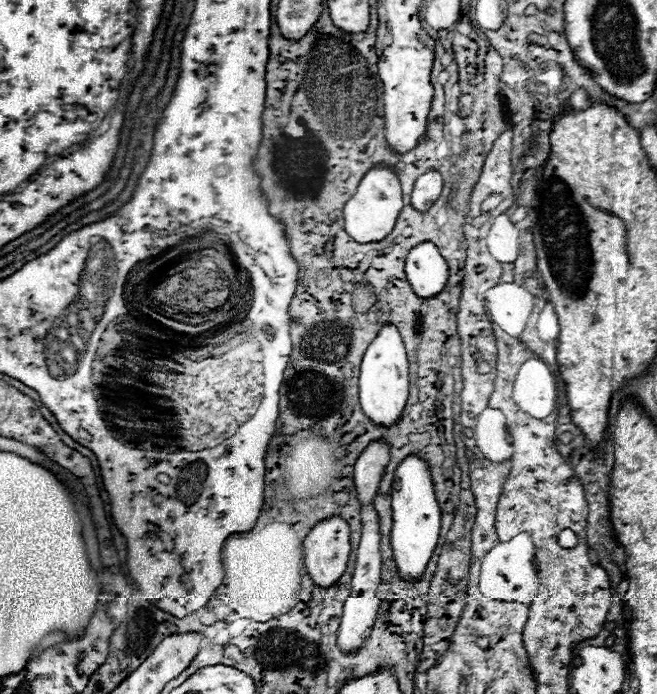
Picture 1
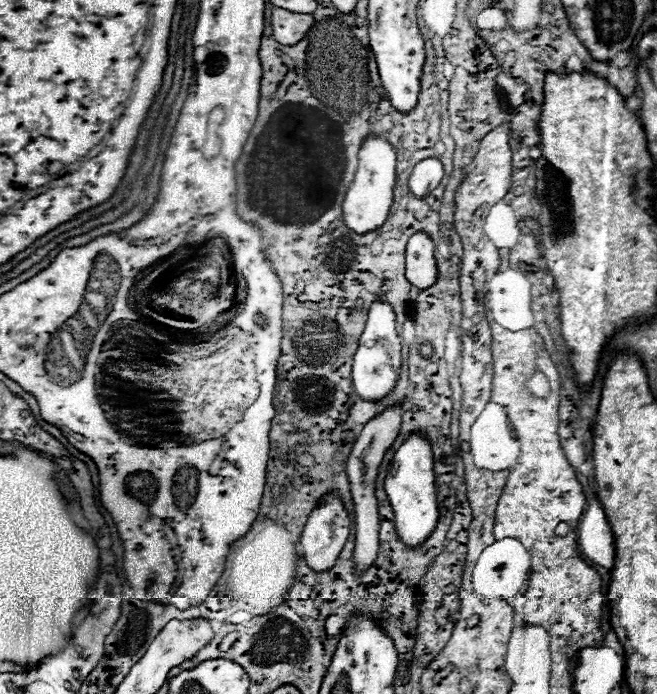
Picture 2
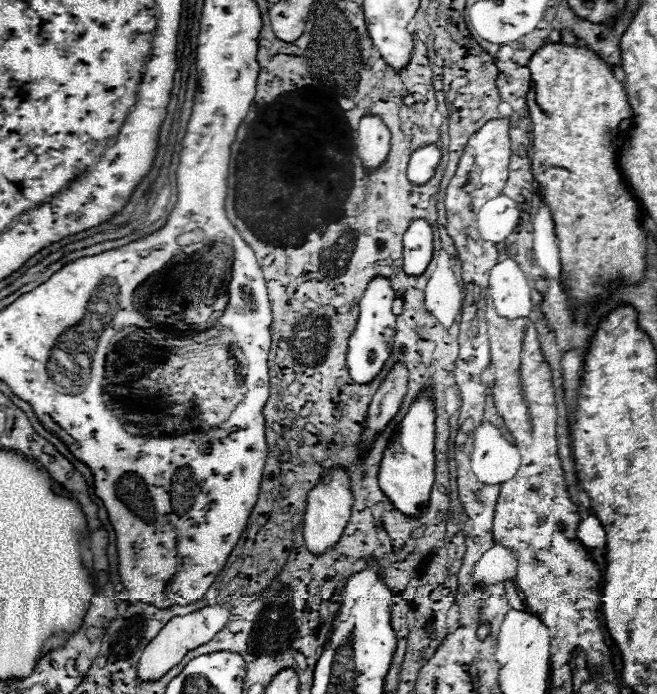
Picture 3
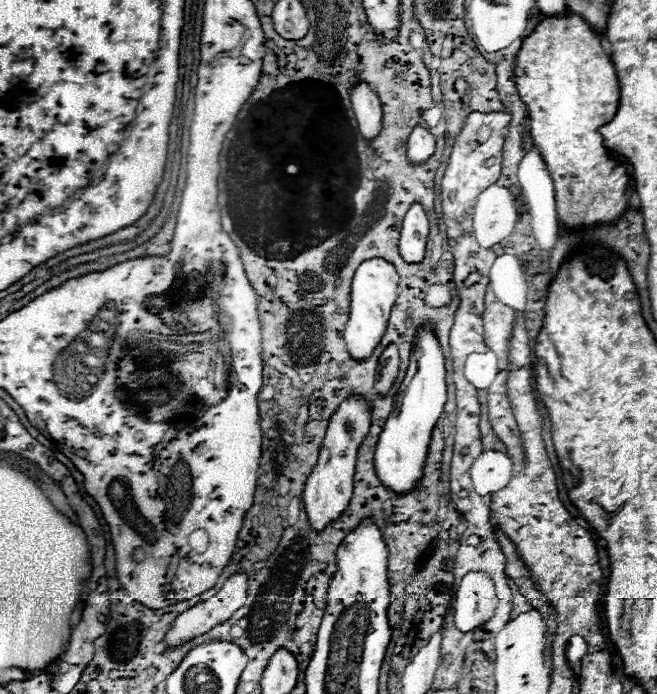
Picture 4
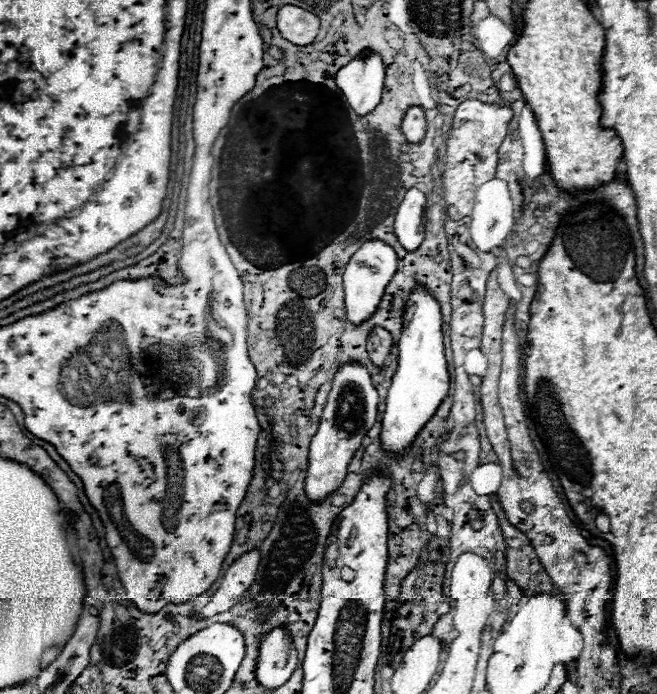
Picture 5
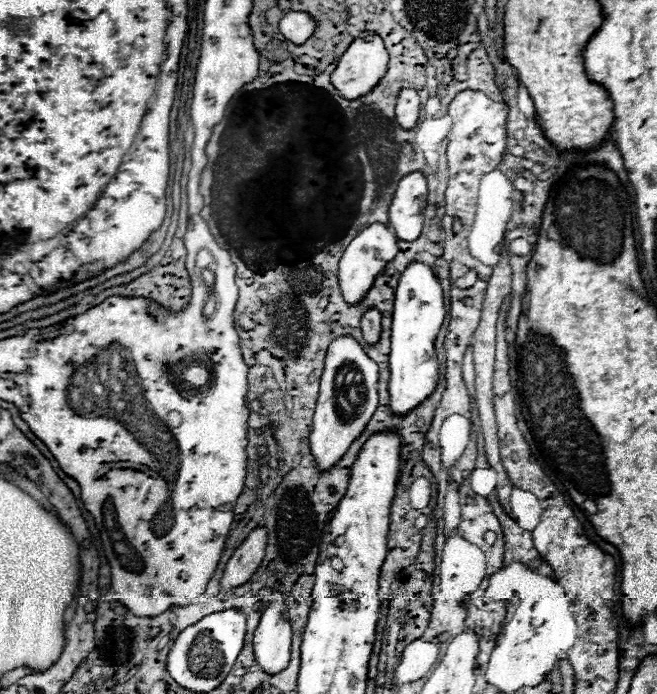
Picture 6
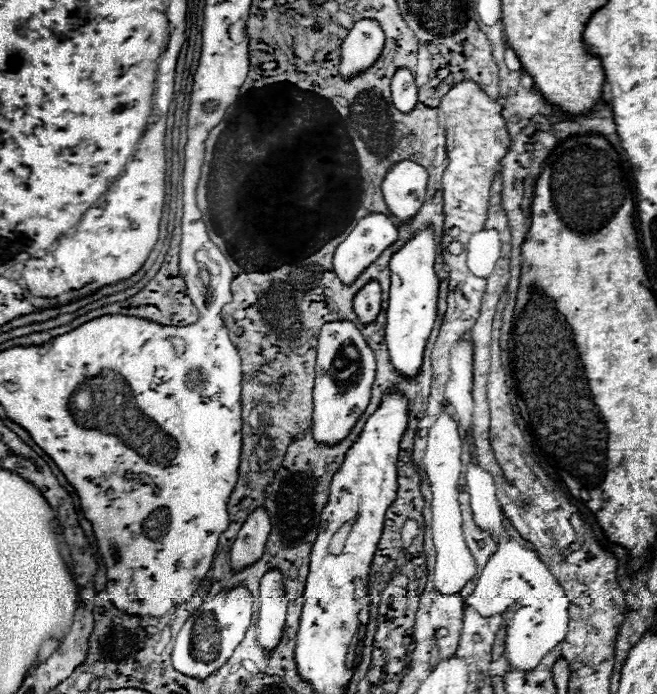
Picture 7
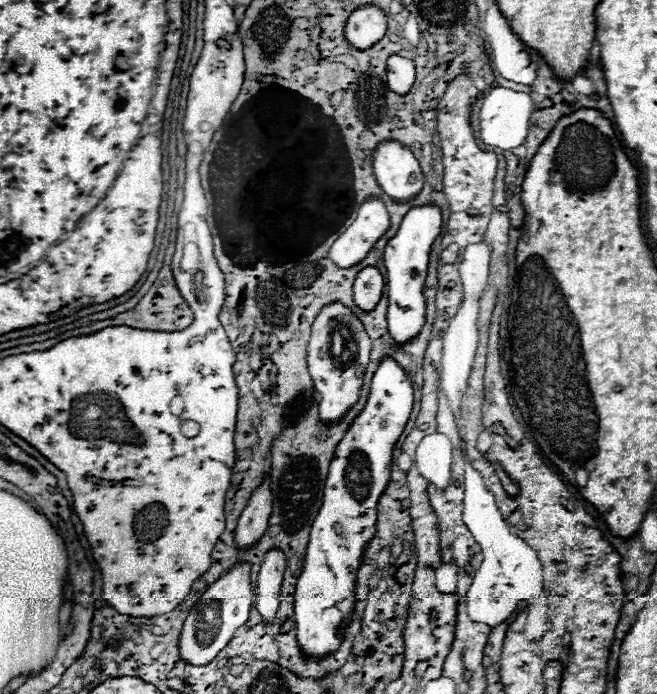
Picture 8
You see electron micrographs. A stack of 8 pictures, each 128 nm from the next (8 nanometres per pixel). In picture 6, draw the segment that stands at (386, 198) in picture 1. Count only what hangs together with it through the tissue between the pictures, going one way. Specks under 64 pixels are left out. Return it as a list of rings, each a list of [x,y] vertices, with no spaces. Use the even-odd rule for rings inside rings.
[[[360,32],[340,56],[332,72],[334,88],[348,100],[370,92],[386,72],[388,52],[382,38],[374,32]]]

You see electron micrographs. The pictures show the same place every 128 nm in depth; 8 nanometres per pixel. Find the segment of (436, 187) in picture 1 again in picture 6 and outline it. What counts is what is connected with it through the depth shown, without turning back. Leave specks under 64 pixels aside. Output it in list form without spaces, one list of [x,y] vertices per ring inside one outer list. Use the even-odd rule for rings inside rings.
[[[402,88],[398,92],[398,102],[396,102],[396,120],[398,124],[408,130],[414,128],[420,118],[420,98],[418,92],[412,88]]]

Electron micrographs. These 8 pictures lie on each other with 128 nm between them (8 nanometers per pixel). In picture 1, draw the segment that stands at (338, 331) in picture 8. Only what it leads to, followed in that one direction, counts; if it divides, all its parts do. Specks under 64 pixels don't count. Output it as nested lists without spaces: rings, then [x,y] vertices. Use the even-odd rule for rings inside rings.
[[[342,516],[324,518],[314,524],[302,544],[308,576],[320,588],[332,586],[346,570],[350,554],[348,522]]]

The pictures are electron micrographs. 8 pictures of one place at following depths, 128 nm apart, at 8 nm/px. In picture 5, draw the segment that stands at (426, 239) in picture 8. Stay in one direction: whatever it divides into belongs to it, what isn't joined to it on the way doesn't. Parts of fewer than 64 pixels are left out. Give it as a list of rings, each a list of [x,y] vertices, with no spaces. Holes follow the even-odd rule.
[[[418,286],[410,292],[402,316],[398,340],[398,368],[386,396],[386,412],[382,418],[382,444],[386,450],[402,452],[416,438],[420,428],[432,418],[440,402],[448,396],[450,374],[442,344],[442,310],[428,288]]]

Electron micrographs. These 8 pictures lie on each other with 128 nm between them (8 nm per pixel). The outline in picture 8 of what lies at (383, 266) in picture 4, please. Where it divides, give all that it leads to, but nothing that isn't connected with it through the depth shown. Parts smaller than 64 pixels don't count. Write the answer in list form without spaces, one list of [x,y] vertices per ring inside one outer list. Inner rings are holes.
[[[370,196],[358,208],[354,222],[330,246],[330,258],[340,268],[358,264],[370,252],[374,242],[386,232],[388,226],[390,226],[390,216],[382,200],[376,196]]]

